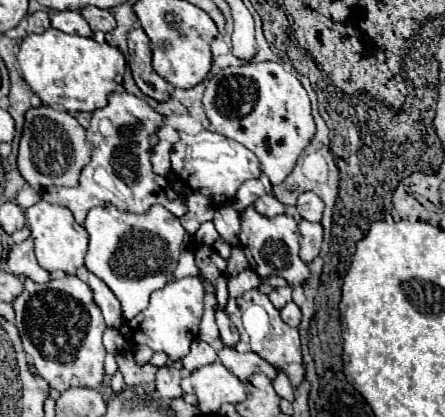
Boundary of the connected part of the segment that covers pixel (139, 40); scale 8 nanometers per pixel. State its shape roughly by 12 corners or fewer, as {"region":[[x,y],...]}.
{"region":[[142,28],[127,38],[136,86],[166,102],[168,82],[152,68],[150,40]]}

